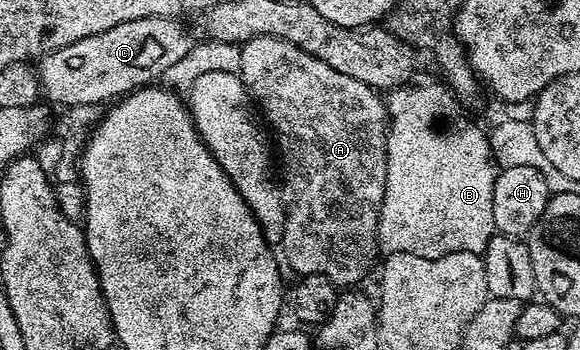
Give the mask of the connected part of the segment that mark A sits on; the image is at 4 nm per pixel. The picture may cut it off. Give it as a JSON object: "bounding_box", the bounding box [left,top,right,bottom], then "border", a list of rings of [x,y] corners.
{"bounding_box":[238,37,389,287],"border":[[[254,37],[251,41],[242,42],[241,48],[239,49],[241,63],[238,74],[242,77],[243,82],[247,84],[248,90],[257,102],[258,108],[261,110],[262,116],[265,118],[267,116],[266,124],[270,126],[273,130],[275,128],[275,133],[279,136],[279,145],[277,141],[277,149],[283,152],[283,165],[281,161],[281,188],[283,190],[283,201],[287,205],[287,218],[285,219],[285,231],[283,232],[283,239],[281,242],[281,248],[283,248],[283,253],[287,256],[287,265],[289,268],[295,272],[295,275],[299,277],[308,277],[309,275],[325,275],[329,278],[330,281],[335,282],[336,285],[340,287],[355,287],[358,286],[358,281],[362,279],[363,276],[366,275],[367,272],[370,271],[371,268],[376,268],[377,258],[381,253],[381,246],[379,243],[379,216],[381,215],[381,207],[383,206],[383,200],[385,199],[385,183],[387,182],[387,131],[389,128],[389,114],[387,111],[387,103],[386,100],[376,90],[369,88],[365,83],[361,83],[357,79],[353,79],[349,75],[341,75],[341,71],[337,71],[333,67],[329,67],[329,63],[325,63],[321,59],[317,59],[313,55],[309,55],[309,51],[301,51],[301,47],[297,47],[293,43],[289,43],[285,39],[281,39],[280,37]]]}

